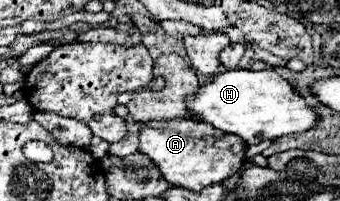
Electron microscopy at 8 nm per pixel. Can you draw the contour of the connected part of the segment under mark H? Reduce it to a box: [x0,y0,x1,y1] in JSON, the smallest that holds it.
[185,69,317,145]

